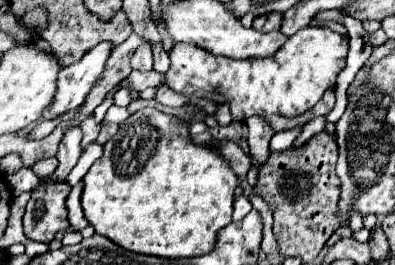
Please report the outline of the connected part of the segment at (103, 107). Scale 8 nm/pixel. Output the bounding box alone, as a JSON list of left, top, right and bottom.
[93,84,120,122]

